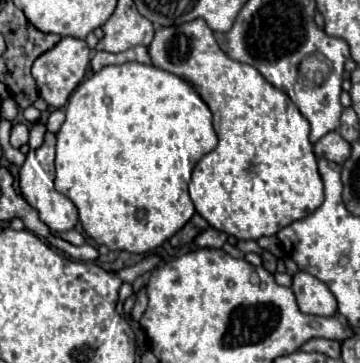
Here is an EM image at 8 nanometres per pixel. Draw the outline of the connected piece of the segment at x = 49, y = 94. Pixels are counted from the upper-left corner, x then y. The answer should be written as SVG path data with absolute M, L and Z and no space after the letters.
M62 38L60 44L56 44L56 48L44 52L32 66L32 76L36 80L38 92L40 96L52 106L52 108L62 108L70 94L74 92L74 88L82 82L84 74L90 68L90 48L84 40L80 38Z

